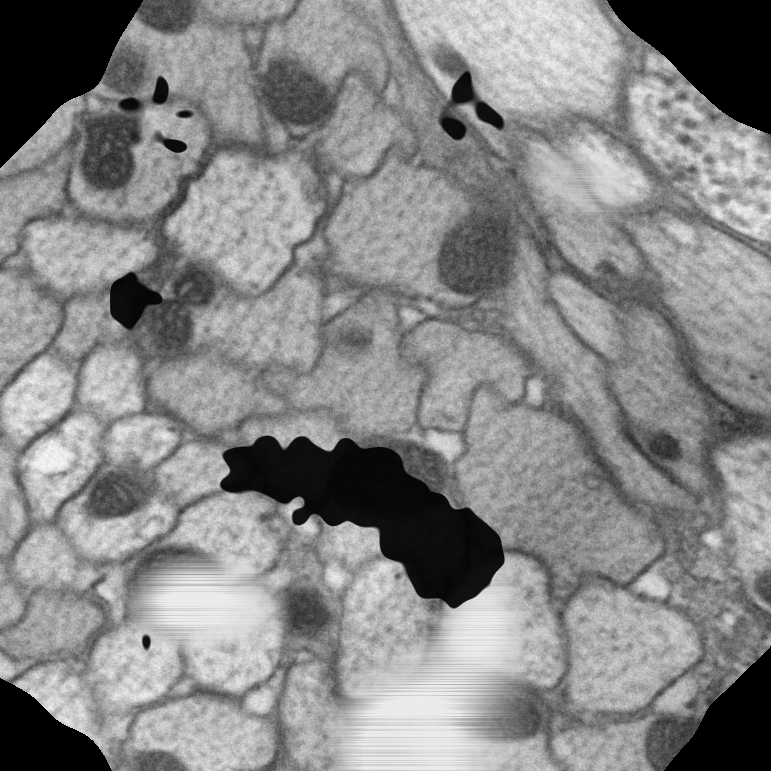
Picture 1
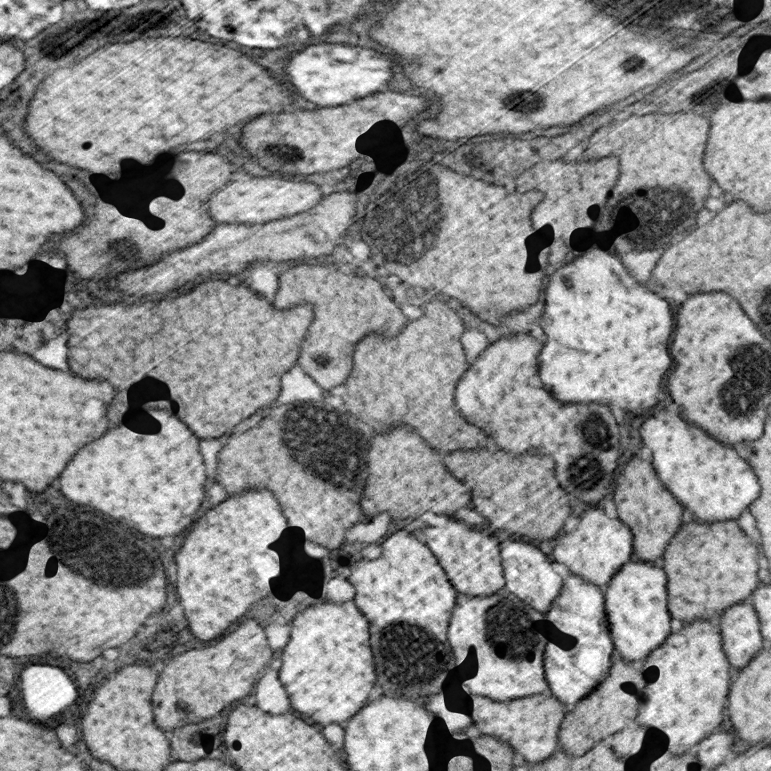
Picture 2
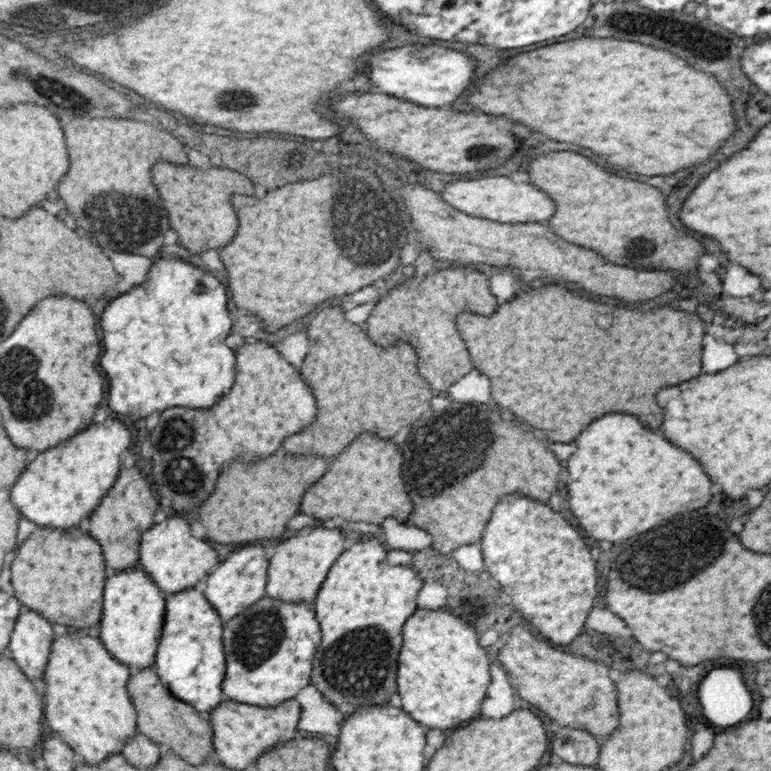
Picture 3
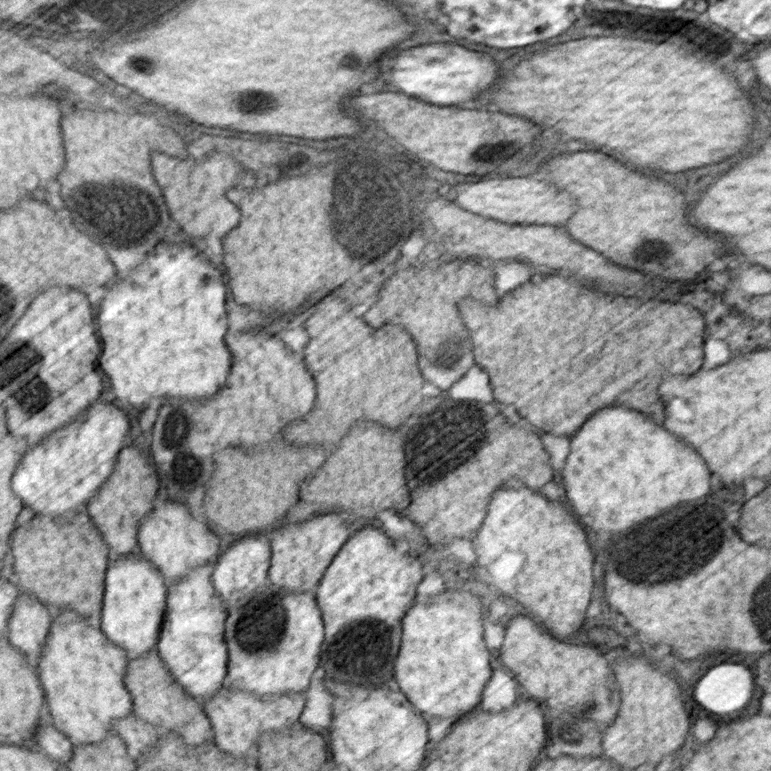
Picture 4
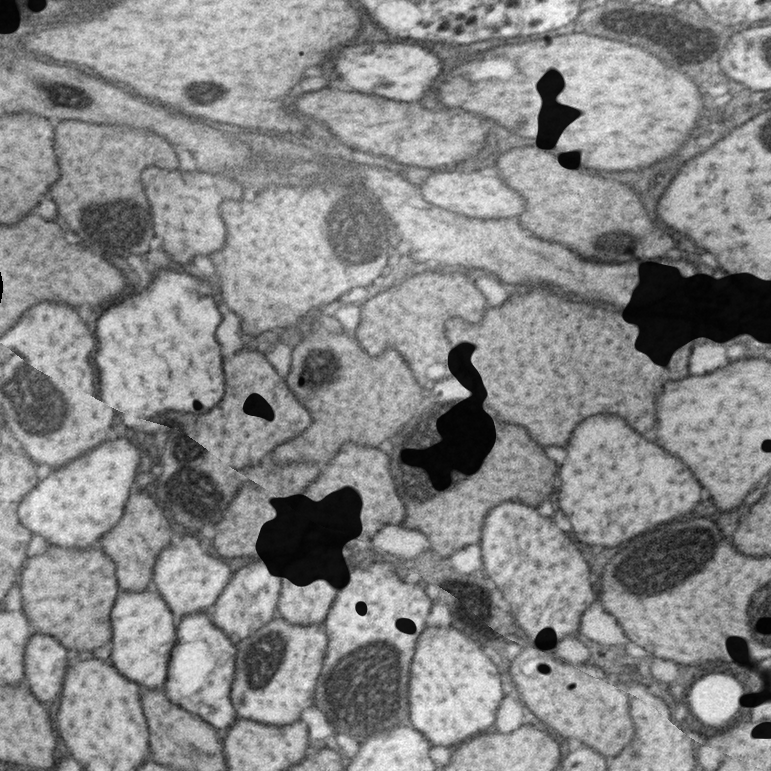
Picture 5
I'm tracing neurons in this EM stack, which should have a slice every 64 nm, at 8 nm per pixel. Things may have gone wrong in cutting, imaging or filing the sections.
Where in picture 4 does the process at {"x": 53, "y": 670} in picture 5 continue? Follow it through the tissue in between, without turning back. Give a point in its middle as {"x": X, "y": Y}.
{"x": 30, "y": 623}

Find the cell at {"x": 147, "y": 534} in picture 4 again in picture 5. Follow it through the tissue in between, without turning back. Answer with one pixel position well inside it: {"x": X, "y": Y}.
{"x": 192, "y": 582}

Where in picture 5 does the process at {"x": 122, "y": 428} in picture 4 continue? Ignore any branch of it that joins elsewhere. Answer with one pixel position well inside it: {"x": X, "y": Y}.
{"x": 82, "y": 502}

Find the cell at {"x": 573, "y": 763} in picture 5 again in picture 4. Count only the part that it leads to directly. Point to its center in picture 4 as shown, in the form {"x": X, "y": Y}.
{"x": 572, "y": 735}

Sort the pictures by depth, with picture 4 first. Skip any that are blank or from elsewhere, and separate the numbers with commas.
4, 2, 3, 1, 5

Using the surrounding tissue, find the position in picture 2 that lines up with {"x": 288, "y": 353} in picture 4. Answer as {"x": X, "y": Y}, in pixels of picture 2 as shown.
{"x": 482, "y": 353}

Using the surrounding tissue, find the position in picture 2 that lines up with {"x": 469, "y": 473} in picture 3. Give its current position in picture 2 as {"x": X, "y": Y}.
{"x": 301, "y": 473}

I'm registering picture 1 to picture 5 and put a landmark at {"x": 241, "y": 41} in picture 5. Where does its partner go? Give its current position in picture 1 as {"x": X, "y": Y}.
{"x": 508, "y": 41}

